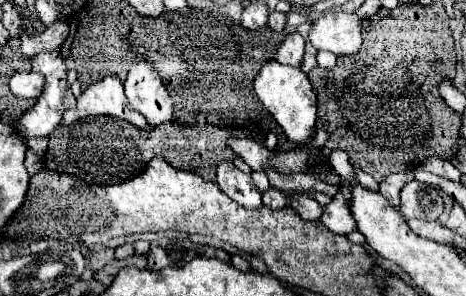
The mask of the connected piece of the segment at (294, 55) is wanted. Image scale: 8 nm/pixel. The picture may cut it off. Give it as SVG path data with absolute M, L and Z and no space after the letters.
M300 34L288 36L282 46L276 50L274 60L280 64L290 64L290 66L300 66L304 56L304 38Z

